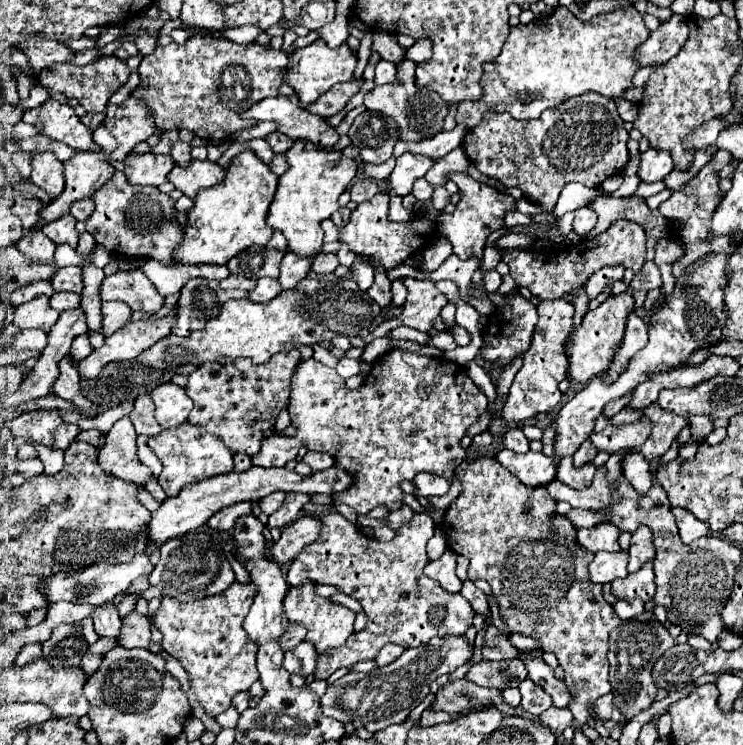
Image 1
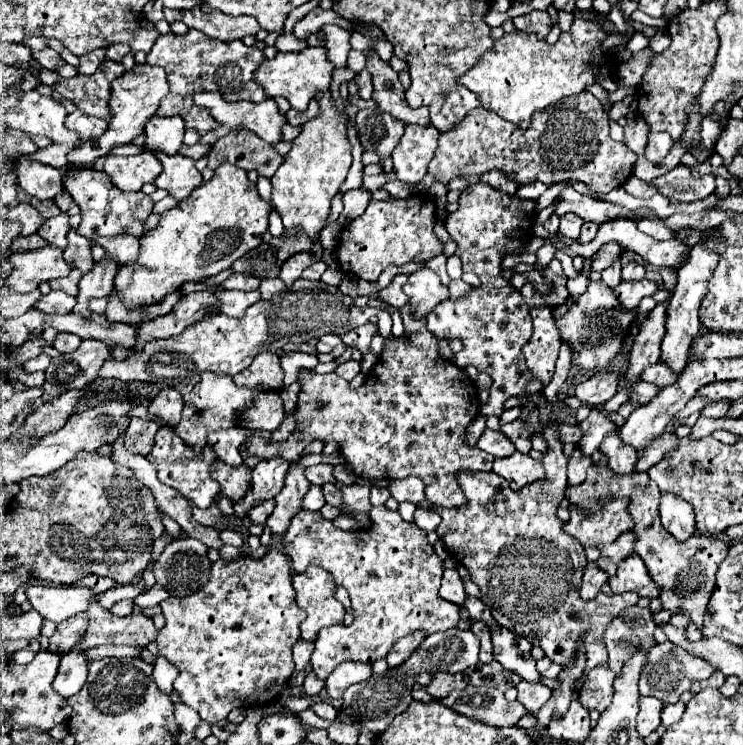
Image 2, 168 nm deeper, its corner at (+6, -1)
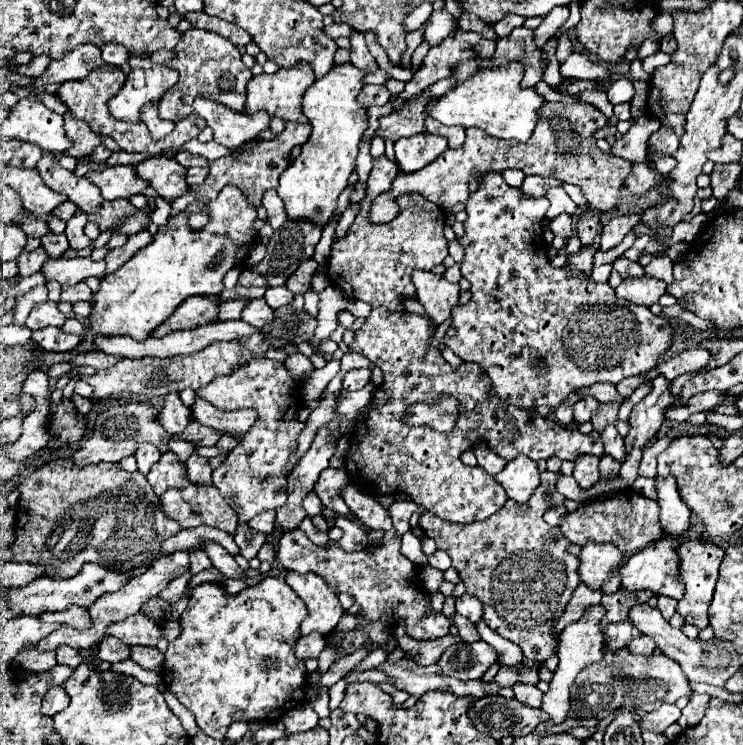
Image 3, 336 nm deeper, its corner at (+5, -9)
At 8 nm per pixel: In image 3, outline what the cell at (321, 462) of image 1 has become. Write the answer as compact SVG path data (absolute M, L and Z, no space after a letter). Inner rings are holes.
M328 467L324 469L324 473L320 473L316 485L314 485L314 493L320 497L322 505L326 509L332 509L340 515L346 517L348 513L348 505L344 503L344 499L340 497L340 489L348 483L348 473L346 469L334 469L334 467Z

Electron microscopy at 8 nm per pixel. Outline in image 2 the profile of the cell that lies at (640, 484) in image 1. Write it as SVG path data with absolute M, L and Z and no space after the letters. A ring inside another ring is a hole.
M617 431L607 433L607 437L603 439L603 445L599 447L599 451L607 457L607 465L617 473L617 475L631 475L635 471L635 463L637 463L637 451L623 443L619 439Z

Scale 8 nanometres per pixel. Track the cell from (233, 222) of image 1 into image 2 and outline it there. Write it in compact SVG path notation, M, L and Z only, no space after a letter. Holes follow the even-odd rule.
M229 163L219 165L207 183L193 189L177 207L163 211L155 231L141 237L137 261L121 265L115 275L115 293L127 309L139 309L163 301L165 295L179 291L187 281L199 283L229 269L235 259L261 243L269 213L271 205L259 197L243 169Z

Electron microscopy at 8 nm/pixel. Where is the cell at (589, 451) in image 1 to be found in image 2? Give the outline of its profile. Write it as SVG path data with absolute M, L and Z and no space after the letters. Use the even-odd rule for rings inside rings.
M591 409L589 417L583 423L579 423L579 427L585 433L583 441L579 441L579 449L583 449L585 455L593 455L595 451L599 451L599 445L601 445L605 433L617 429L617 425L599 409Z

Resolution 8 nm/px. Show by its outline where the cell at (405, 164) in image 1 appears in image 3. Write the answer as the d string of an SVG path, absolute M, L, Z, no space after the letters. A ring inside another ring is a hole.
M426 131L394 143L396 163L402 173L414 173L418 169L424 169L446 149L448 149L448 141L444 137L430 135Z

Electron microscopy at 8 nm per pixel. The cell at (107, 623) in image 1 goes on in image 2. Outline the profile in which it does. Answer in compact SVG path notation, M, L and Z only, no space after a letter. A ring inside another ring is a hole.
M79 613L63 623L57 625L57 633L49 639L49 651L57 653L57 655L65 655L69 653L85 635L85 631L88 627L88 617L85 617L85 613Z

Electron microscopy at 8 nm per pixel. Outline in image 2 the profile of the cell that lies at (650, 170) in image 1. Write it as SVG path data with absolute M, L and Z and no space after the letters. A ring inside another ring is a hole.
M649 133L649 143L647 143L647 149L645 149L645 157L649 161L659 163L671 147L673 147L673 139L667 133Z

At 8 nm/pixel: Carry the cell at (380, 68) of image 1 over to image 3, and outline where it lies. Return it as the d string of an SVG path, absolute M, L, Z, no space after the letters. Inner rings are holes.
M364 85L364 89L360 91L360 95L356 97L356 101L364 107L372 107L372 105L386 105L390 99L390 91L384 85Z

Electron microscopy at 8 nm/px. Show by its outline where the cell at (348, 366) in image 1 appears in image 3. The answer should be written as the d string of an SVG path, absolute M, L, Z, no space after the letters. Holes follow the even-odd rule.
M352 369L344 377L344 391L358 391L370 381L370 371L368 369Z

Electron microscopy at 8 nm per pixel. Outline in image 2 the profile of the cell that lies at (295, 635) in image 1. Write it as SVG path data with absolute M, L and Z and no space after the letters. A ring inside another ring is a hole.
M271 549L259 561L253 561L247 555L229 563L223 559L215 561L211 565L209 581L197 593L183 599L169 597L161 603L161 609L165 615L165 627L157 637L159 653L179 669L175 691L179 693L181 701L195 709L209 725L227 719L233 707L243 709L275 701L295 671L291 647L299 639L303 609L299 609L295 603L289 561L277 549Z

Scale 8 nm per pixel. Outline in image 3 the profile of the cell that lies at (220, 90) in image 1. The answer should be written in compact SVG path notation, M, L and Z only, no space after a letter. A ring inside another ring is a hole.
M188 29L182 33L174 57L166 63L174 71L178 71L178 83L176 87L168 89L164 97L158 103L160 117L168 121L180 121L192 113L190 105L182 103L182 95L202 95L212 101L220 101L228 105L234 111L244 111L244 101L246 101L246 85L252 79L252 71L242 63L242 55L236 45L226 41L224 37L216 33L208 33L202 29Z

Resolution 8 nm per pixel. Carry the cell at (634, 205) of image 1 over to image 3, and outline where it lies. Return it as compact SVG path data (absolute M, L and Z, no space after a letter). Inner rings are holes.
M550 187L546 189L546 197L550 201L550 207L546 211L546 219L552 219L560 213L568 213L572 217L580 217L580 207L566 195L566 191L562 187Z

